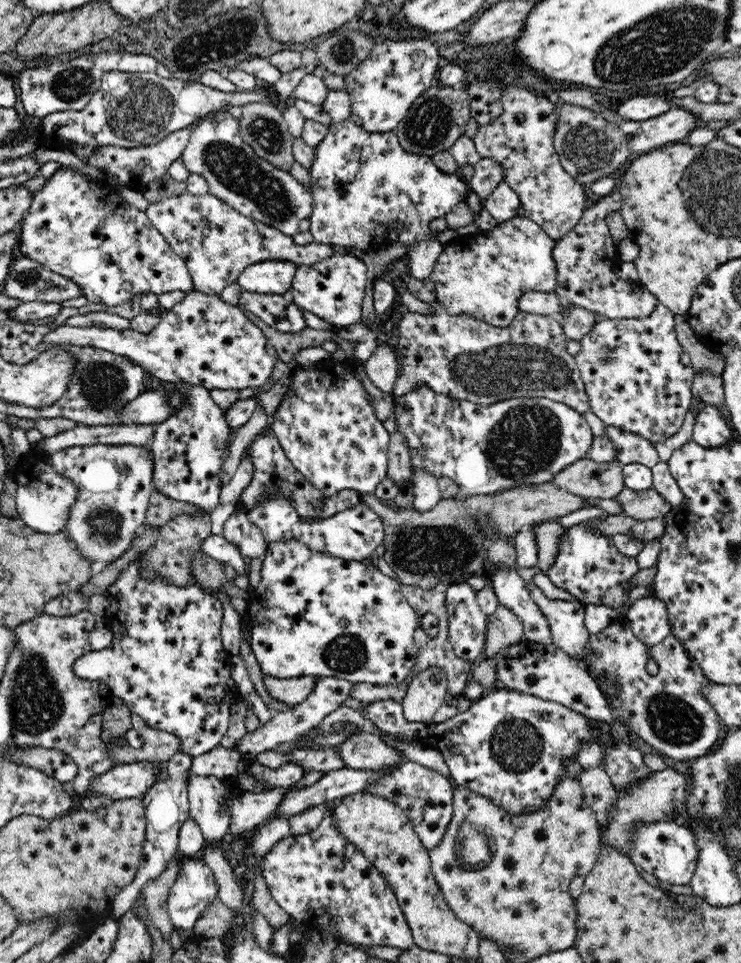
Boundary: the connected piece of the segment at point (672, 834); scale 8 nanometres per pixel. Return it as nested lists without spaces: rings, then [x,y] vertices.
[[[672,820],[642,824],[638,827],[634,842],[632,842],[632,850],[630,850],[630,860],[635,866],[640,866],[642,870],[653,874],[666,884],[690,886],[695,863],[700,858],[699,837],[693,830],[690,830],[689,826],[679,826]]]

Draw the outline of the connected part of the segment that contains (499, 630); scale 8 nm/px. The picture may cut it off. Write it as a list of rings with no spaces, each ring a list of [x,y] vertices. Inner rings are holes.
[[[504,605],[496,608],[497,612],[488,616],[487,637],[484,643],[484,654],[492,659],[501,656],[508,647],[525,642],[526,632],[520,618]]]

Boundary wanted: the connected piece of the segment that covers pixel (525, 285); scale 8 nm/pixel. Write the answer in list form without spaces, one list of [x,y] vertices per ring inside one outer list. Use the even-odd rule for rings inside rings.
[[[521,215],[509,219],[506,222],[501,222],[501,226],[495,230],[482,231],[478,230],[470,235],[458,235],[454,240],[443,244],[442,252],[437,256],[432,276],[430,276],[430,285],[436,287],[436,293],[438,293],[438,301],[444,305],[444,308],[448,309],[451,315],[468,315],[476,319],[480,319],[484,322],[490,323],[494,326],[508,326],[512,319],[515,317],[516,311],[519,309],[518,301],[523,292],[526,291],[538,291],[543,293],[555,292],[557,281],[557,268],[552,255],[556,243],[547,235],[546,232],[541,230],[539,225],[536,225],[531,219]]]

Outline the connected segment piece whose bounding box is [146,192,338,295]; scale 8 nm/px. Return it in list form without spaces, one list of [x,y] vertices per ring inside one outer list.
[[[186,192],[151,203],[146,214],[152,227],[163,234],[173,251],[186,261],[196,290],[208,295],[219,295],[228,284],[237,282],[239,274],[255,262],[282,260],[296,266],[312,266],[338,254],[332,245],[310,243],[298,246],[290,235],[243,216],[226,201],[210,193],[196,196]]]

